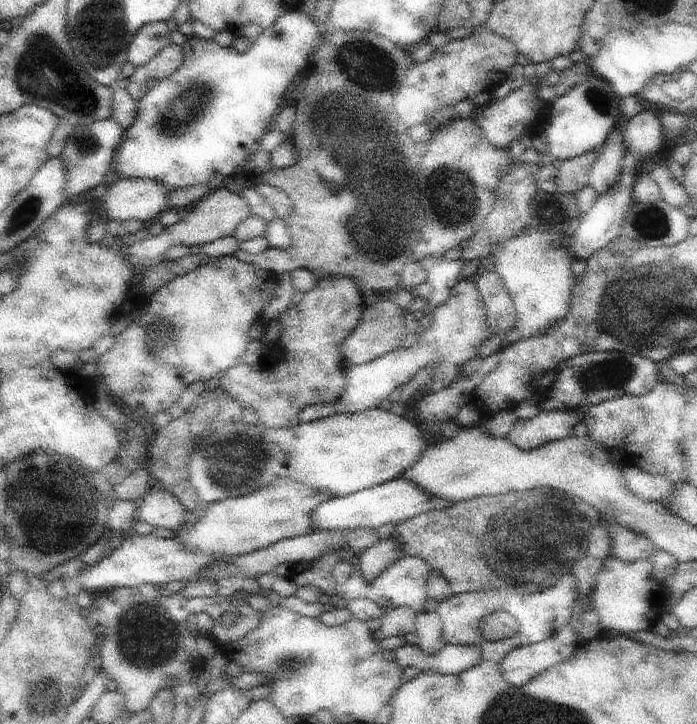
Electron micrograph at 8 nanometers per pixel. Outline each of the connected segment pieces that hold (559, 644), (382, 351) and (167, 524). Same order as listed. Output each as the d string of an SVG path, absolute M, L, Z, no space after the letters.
M571 626L559 628L545 642L509 652L501 662L501 676L507 684L519 690L535 676L543 674L549 668L555 668L563 660L569 660L577 650L581 650L579 640L579 632Z
M377 300L369 306L365 306L363 310L363 318L357 324L357 328L349 334L349 338L339 346L341 356L345 358L347 366L361 366L361 364L369 364L371 360L377 360L381 356L385 356L387 352L397 350L397 344L407 336L403 318L407 312L403 312L397 304L393 304L391 300Z
M155 486L141 502L137 502L137 514L141 522L151 524L153 528L179 530L187 522L187 510L183 504L169 492Z

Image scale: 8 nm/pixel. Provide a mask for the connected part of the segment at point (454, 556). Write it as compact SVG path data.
M533 488L529 492L507 492L501 496L479 496L457 502L447 510L419 514L391 530L403 550L403 558L421 558L431 570L437 570L451 586L453 596L481 590L503 590L515 594L537 594L555 586L575 564L587 556L591 530L601 524L597 510L555 488Z

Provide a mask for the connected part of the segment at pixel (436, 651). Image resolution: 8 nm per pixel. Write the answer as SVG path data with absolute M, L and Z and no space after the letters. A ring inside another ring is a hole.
M423 610L417 614L417 646L429 656L439 656L447 648L443 622L437 612Z

